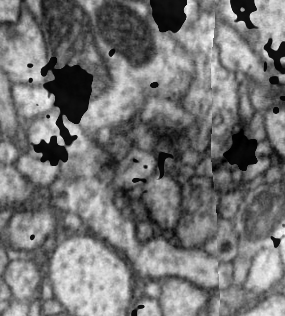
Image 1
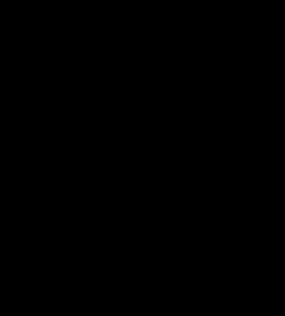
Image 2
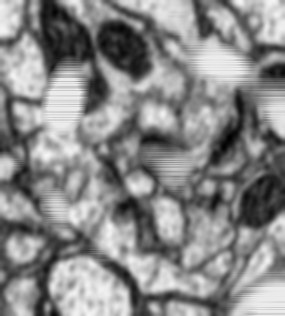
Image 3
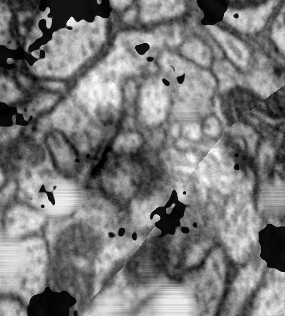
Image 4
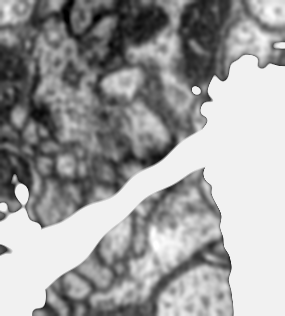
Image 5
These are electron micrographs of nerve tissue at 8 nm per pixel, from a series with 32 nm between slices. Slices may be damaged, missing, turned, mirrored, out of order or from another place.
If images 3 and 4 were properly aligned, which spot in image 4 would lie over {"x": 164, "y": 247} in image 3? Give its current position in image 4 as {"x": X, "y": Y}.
{"x": 144, "y": 77}

